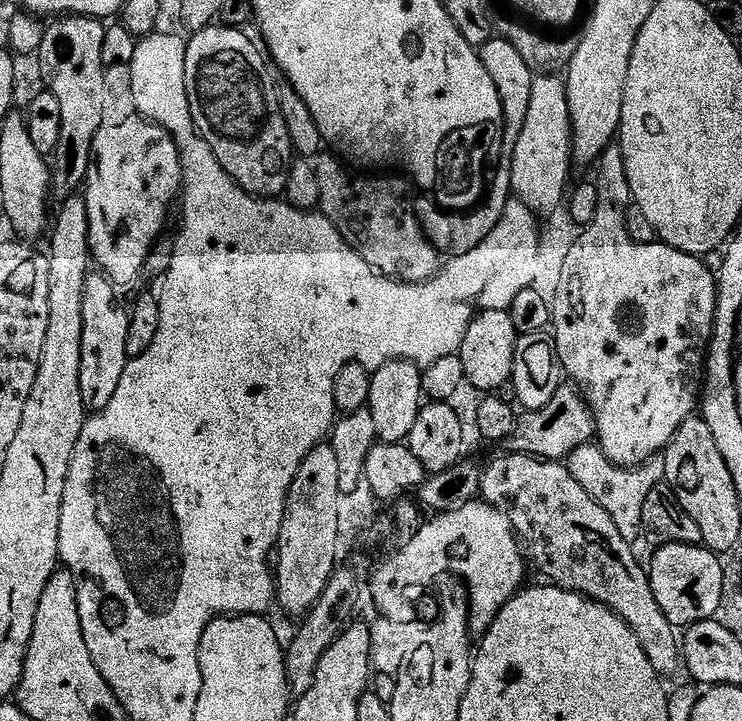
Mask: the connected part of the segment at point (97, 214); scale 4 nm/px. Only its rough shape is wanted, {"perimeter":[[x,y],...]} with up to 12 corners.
{"perimeter":[[163,126],[94,138],[89,253],[117,289],[163,237],[183,183]]}

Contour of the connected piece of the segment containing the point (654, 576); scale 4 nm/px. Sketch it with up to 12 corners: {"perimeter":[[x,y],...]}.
{"perimeter":[[700,544],[657,547],[648,581],[673,628],[713,619],[721,557]]}

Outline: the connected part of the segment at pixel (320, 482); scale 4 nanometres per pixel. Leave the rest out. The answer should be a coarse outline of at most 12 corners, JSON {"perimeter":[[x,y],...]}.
{"perimeter":[[322,442],[288,491],[275,599],[303,618],[338,567],[338,463]]}

